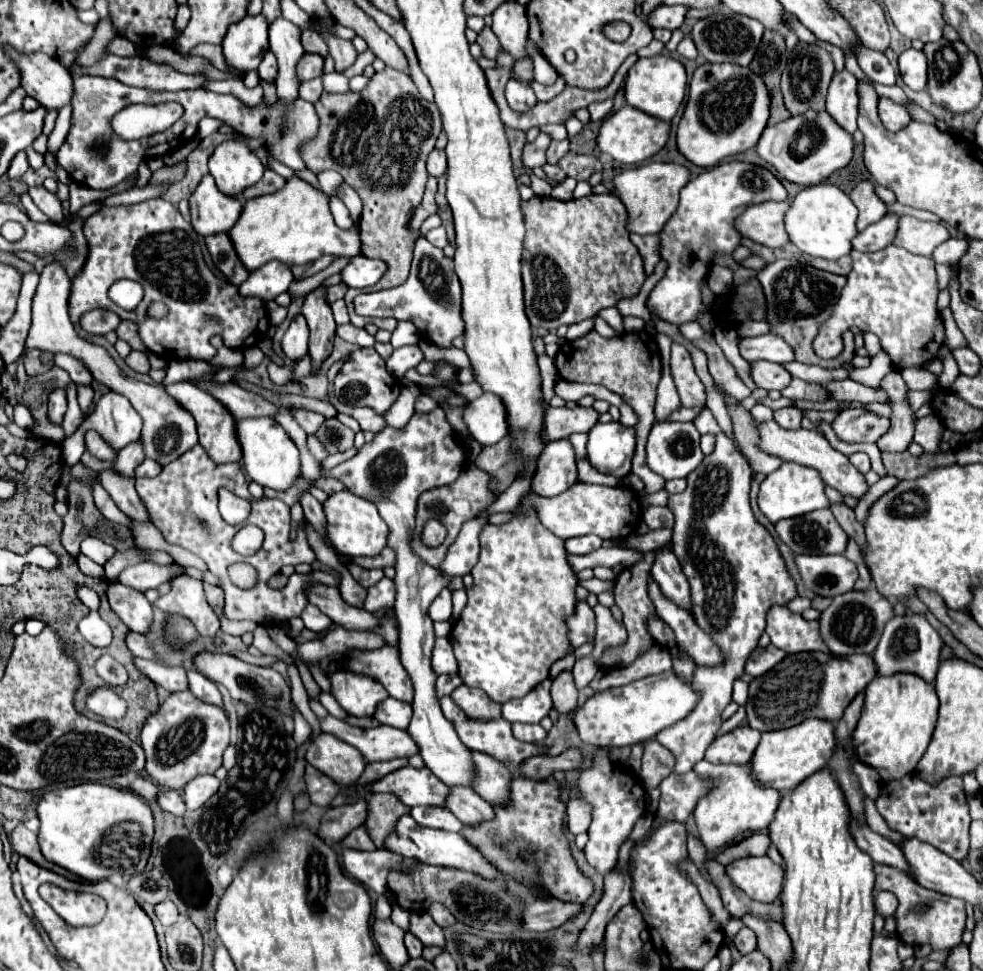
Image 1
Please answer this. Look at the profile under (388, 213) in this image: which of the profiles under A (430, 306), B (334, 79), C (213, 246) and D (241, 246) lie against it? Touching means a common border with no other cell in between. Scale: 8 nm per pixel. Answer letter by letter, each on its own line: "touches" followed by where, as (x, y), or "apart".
A: touches (406, 278)
B: touches (336, 93)
C: apart
D: touches (359, 238)

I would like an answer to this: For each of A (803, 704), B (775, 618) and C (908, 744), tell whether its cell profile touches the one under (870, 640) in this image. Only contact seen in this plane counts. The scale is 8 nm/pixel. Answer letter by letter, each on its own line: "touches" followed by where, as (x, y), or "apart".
A: touches (849, 653)
B: touches (820, 635)
C: apart

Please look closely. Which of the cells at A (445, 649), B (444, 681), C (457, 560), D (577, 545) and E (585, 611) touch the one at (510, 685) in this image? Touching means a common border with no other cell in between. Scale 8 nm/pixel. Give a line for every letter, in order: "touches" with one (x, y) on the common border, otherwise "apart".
A: touches (453, 653)
B: touches (460, 677)
C: touches (479, 548)
D: touches (565, 548)
E: touches (567, 626)

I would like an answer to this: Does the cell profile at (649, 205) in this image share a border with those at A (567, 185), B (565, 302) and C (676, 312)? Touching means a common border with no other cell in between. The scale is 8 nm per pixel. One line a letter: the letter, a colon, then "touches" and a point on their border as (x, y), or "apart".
A: apart
B: touches (625, 209)
C: touches (678, 205)

